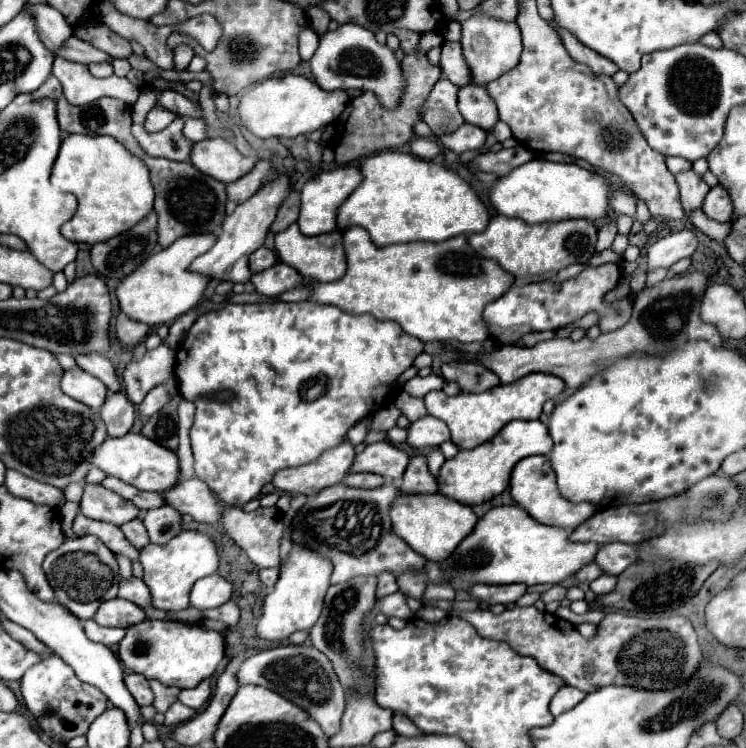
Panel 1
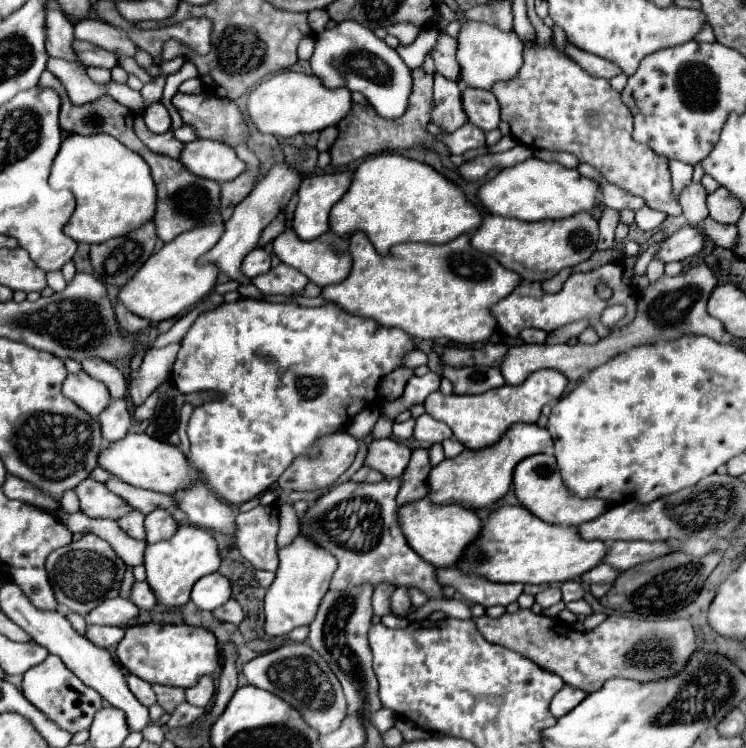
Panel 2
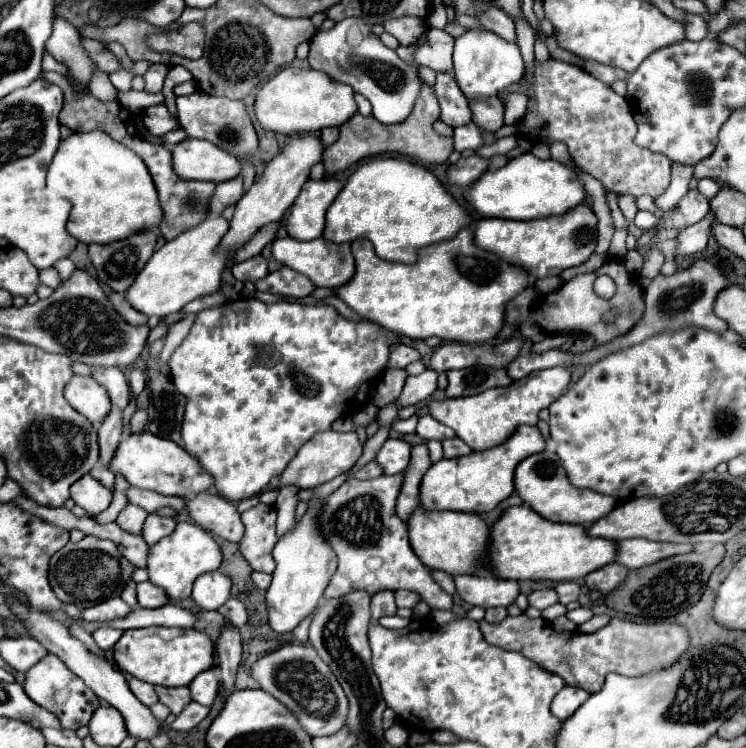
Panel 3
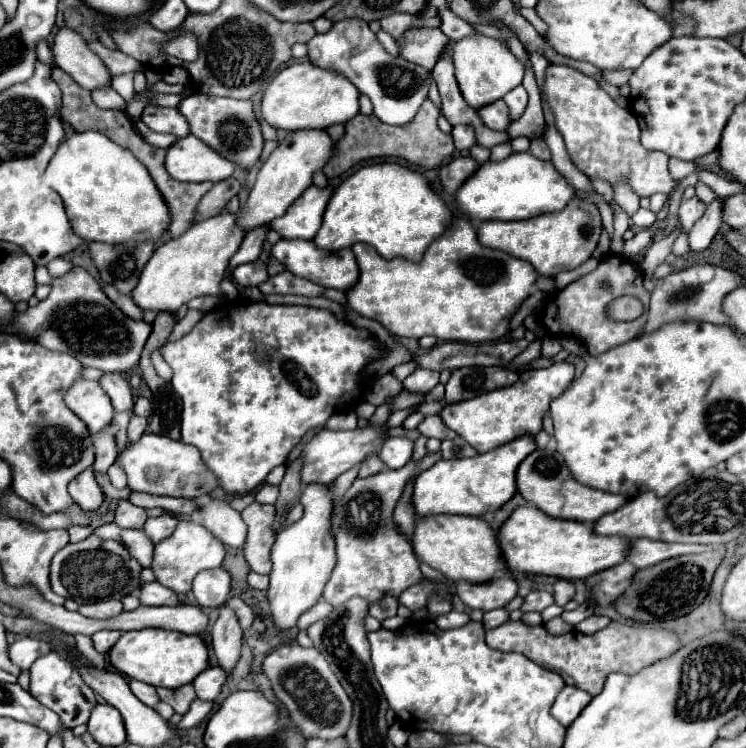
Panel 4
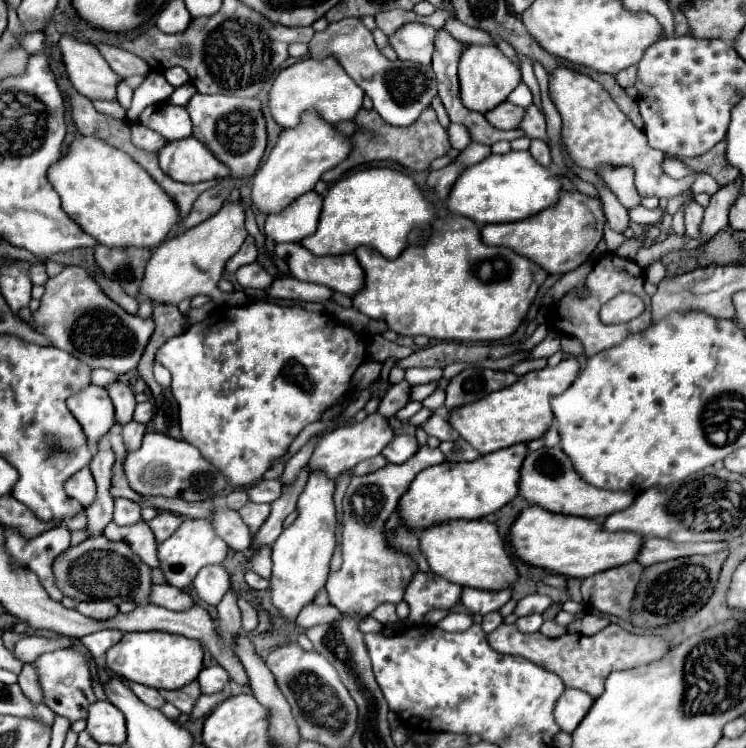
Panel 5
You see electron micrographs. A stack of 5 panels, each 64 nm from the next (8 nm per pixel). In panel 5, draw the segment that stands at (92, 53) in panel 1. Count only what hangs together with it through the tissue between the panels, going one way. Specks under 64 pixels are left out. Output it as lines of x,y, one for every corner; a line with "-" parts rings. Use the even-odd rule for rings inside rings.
98,44
96,48
104,56
104,60
110,64
110,68
122,78
128,78
134,74
148,76
148,72
150,72
150,66
142,58
138,58
126,50
120,50
120,48
108,46
108,44

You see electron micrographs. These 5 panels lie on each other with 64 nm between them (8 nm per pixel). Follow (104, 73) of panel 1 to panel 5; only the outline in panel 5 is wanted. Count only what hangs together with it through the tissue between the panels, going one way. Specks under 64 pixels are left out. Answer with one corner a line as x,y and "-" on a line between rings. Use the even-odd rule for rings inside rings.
95,100
93,101
93,105
96,110
102,114
108,114
112,116
114,119
124,119
125,117
125,110
120,105
117,100
114,101
102,101
102,100

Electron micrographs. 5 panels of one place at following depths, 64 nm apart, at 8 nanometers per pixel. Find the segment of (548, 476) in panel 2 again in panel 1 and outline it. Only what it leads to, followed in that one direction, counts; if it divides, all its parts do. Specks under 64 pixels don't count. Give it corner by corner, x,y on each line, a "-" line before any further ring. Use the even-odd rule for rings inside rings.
528,456
528,458
522,458
514,470
512,470
512,478
510,478
510,494
514,498
514,502
518,506
522,506
534,520
538,520
540,524
546,524
546,526
560,526
560,528
566,528
566,530
572,530
576,528
576,524
588,520
588,516
592,516
598,508
590,502
580,502
580,504
574,504
574,502
568,502
566,498
560,496
558,492
558,486
556,486
556,476
554,476
554,470
552,466
548,464
548,458
546,456

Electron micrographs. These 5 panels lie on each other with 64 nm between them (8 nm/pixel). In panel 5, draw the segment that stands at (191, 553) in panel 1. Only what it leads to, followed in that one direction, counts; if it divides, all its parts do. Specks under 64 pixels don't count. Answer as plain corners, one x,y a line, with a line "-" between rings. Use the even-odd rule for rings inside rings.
186,518
180,528
164,542
158,544
158,556
160,556
160,570
166,578
166,584
176,586
180,590
186,590
200,568
210,564
220,564
226,558
228,544
220,540
208,520
190,520

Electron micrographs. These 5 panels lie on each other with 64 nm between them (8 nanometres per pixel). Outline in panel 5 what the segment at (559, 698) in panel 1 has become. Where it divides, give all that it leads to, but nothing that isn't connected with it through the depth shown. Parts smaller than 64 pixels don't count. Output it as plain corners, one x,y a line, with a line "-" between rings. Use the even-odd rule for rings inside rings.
566,688
554,708
554,718
564,732
574,732
580,720
588,714
594,698
582,690

